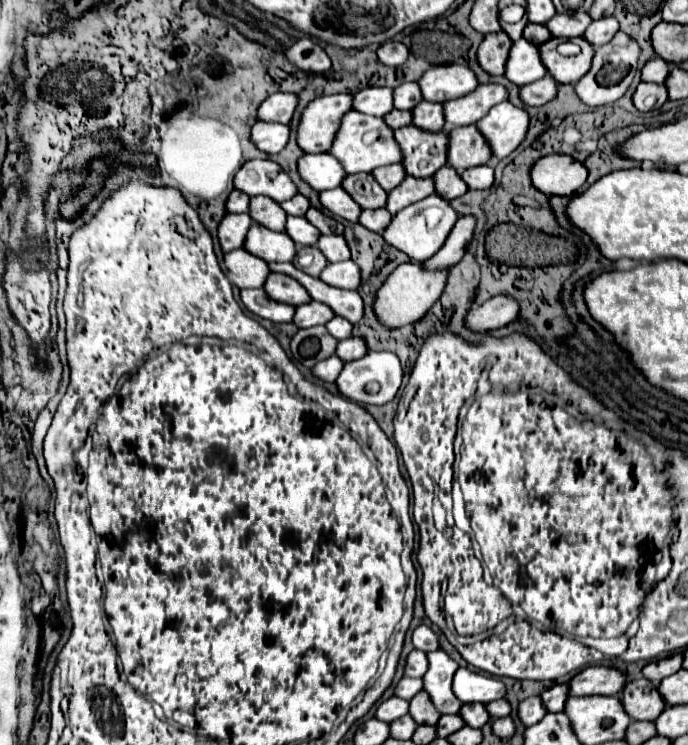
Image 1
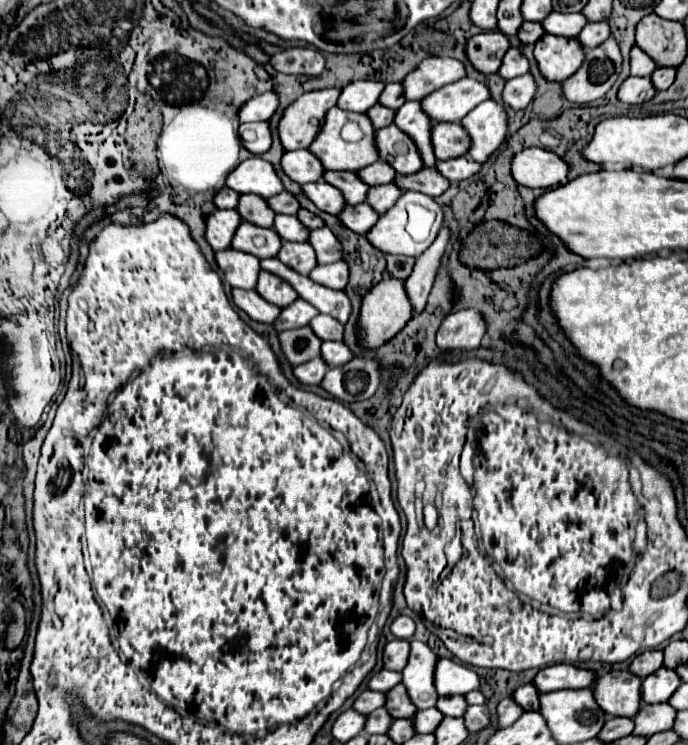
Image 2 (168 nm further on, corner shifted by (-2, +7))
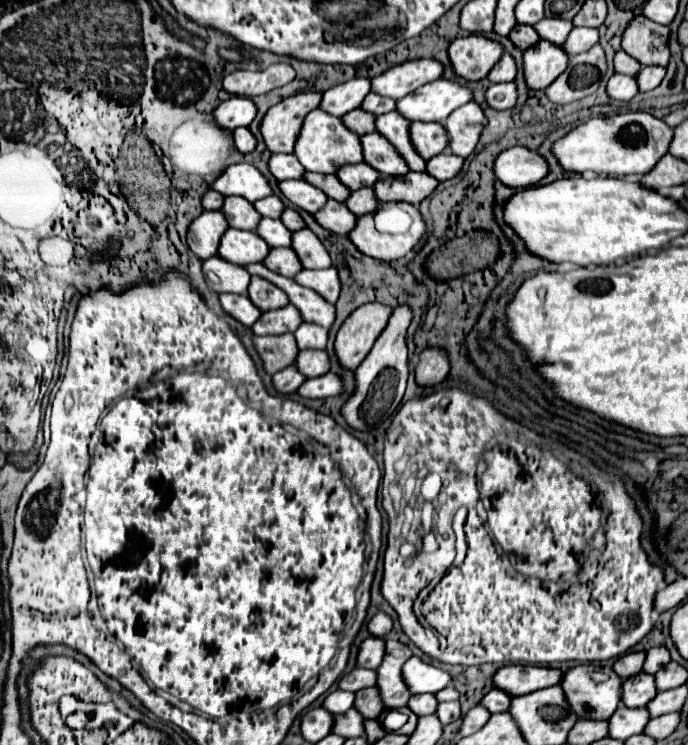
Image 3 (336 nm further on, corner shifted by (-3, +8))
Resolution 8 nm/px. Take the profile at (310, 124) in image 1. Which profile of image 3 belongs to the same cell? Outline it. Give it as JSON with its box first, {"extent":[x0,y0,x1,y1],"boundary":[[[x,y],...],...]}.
{"extent":[259,92,321,154],"boundary":[[[299,92],[295,96],[289,96],[285,100],[281,100],[279,104],[271,106],[267,110],[267,114],[263,116],[261,126],[259,126],[267,150],[271,154],[291,154],[293,152],[293,144],[297,140],[297,132],[301,130],[301,120],[305,118],[307,112],[315,110],[319,106],[319,102],[321,102],[321,94],[317,94],[317,92]]]}

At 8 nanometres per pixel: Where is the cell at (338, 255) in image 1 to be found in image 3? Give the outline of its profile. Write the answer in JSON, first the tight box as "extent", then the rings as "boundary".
{"extent":[291,228,331,270],"boundary":[[[309,228],[293,232],[291,248],[295,250],[301,266],[307,270],[319,270],[331,266],[331,258],[325,252],[325,246],[321,244],[321,240],[317,240],[317,236]]]}

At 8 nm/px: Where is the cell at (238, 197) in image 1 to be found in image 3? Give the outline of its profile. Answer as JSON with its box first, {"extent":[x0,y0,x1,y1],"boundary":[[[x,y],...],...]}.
{"extent":[201,190,223,210],"boundary":[[[207,190],[201,198],[201,204],[203,204],[203,210],[219,210],[223,204],[223,196],[219,192]]]}

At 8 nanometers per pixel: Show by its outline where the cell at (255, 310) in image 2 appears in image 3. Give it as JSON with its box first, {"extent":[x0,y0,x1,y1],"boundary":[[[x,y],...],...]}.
{"extent":[219,294,261,326],"boundary":[[[219,294],[219,302],[221,302],[221,308],[231,318],[235,318],[237,322],[241,322],[243,326],[253,326],[259,320],[259,316],[261,316],[261,310],[255,308],[253,302],[247,296]]]}

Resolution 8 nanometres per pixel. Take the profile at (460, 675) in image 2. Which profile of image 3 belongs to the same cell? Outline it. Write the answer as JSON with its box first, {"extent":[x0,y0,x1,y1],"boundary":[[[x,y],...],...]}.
{"extent":[401,656,451,694],"boundary":[[[411,656],[403,664],[401,678],[411,694],[425,694],[425,692],[435,694],[451,682],[447,672],[423,662],[419,656]]]}

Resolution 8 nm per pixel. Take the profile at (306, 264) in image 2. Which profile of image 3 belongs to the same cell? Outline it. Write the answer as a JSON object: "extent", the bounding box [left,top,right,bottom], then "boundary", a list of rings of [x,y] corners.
{"extent":[263,248,301,278],"boundary":[[[273,248],[273,250],[269,250],[263,264],[269,270],[273,270],[281,276],[287,276],[287,278],[293,278],[301,270],[301,262],[297,260],[297,254],[293,252],[293,248]]]}

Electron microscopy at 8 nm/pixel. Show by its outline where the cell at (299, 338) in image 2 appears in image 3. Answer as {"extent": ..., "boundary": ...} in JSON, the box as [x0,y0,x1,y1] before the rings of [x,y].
{"extent":[253,334,297,374],"boundary":[[[281,334],[281,336],[253,336],[253,346],[263,362],[263,370],[267,374],[275,374],[281,368],[287,368],[293,364],[297,356],[297,344],[293,340],[293,334]]]}

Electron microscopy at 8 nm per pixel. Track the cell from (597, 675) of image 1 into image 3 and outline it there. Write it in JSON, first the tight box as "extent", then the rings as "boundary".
{"extent":[493,666,561,696],"boundary":[[[501,666],[493,674],[493,686],[507,692],[509,696],[523,696],[541,688],[549,688],[553,684],[559,684],[561,670],[553,670],[547,666]]]}

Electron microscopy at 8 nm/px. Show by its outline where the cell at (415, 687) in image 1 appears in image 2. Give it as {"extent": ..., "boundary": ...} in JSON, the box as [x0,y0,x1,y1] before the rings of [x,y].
{"extent":[368,669,402,691],"boundary":[[[382,669],[378,673],[374,673],[370,679],[368,679],[368,687],[372,691],[390,691],[392,687],[396,687],[398,683],[402,681],[402,675],[398,671],[388,671],[388,669]]]}

